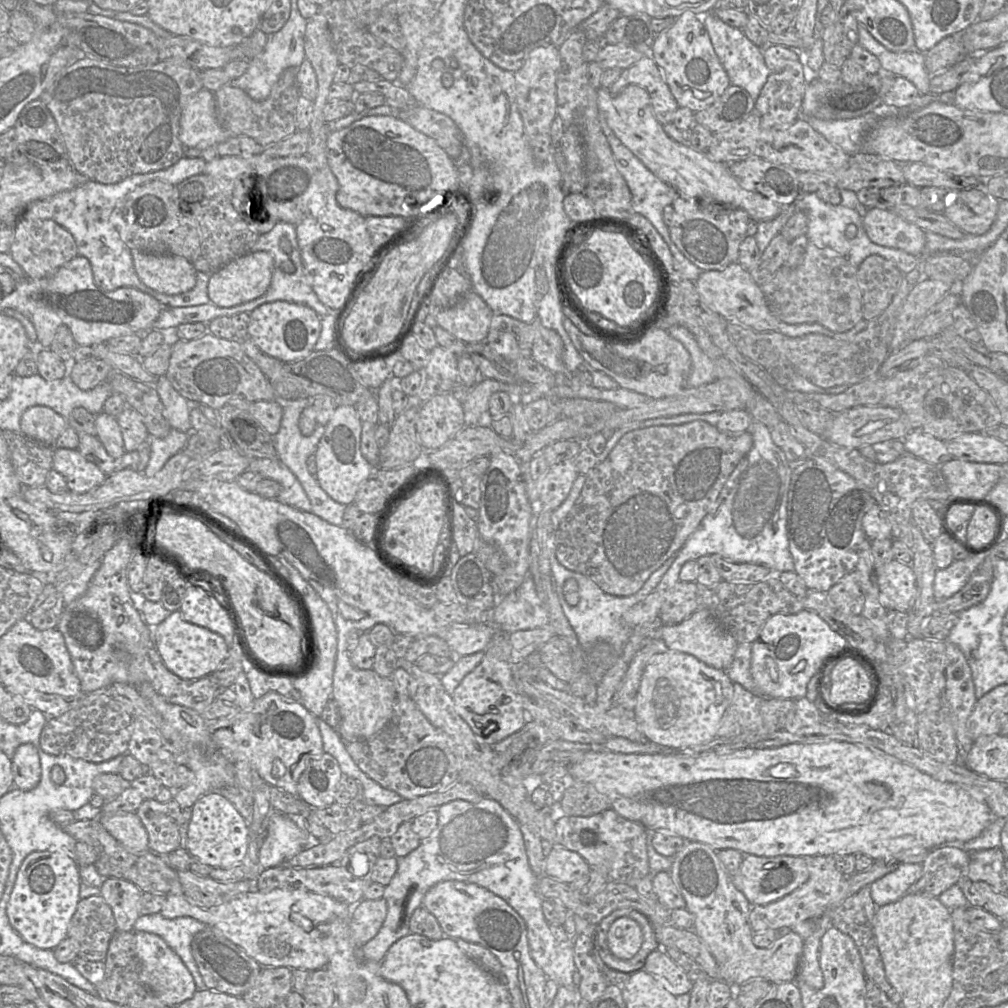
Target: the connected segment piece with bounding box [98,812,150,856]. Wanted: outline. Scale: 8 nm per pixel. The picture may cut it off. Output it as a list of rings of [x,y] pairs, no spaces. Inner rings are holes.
[[[136,813],[101,815],[98,821],[127,851],[136,856],[150,851],[148,834]]]

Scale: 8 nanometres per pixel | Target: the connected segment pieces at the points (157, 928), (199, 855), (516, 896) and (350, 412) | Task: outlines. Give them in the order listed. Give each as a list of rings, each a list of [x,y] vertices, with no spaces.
[[[156,913],[140,915],[134,923],[133,931],[144,931],[160,936],[188,968],[197,990],[207,990],[191,950],[194,936],[206,927],[208,926],[205,923],[191,917],[168,919]]]
[[[221,794],[201,796],[191,809],[186,850],[201,863],[212,868],[231,868],[243,862],[249,845],[249,828],[234,805]]]
[[[484,796],[478,802],[462,799],[453,800],[438,807],[437,813],[437,826],[429,837],[421,840],[420,845],[406,856],[397,857],[397,872],[390,883],[384,886],[384,898],[388,905],[387,916],[377,935],[360,949],[361,958],[366,961],[381,963],[389,948],[399,939],[410,934],[410,918],[417,908],[423,906],[425,893],[438,883],[457,880],[481,886],[502,898],[513,908],[526,924],[529,951],[536,965],[548,979],[556,982],[559,987],[578,991],[578,987],[573,982],[573,974],[576,972],[573,948],[563,947],[550,932],[542,911],[544,898],[538,892],[539,878],[533,873],[528,862],[519,823],[498,801],[487,796]]]
[[[337,406],[314,453],[315,477],[320,487],[334,501],[345,506],[354,503],[360,487],[374,476],[374,468],[361,453],[361,429],[362,421],[353,406]]]

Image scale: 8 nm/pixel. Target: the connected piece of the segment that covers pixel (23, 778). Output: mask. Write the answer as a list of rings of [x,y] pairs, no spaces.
[[[32,744],[20,745],[11,757],[14,787],[28,791],[41,779],[41,764],[37,749]]]

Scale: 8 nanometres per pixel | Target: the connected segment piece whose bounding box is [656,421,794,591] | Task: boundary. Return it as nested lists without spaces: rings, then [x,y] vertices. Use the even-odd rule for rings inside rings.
[[[752,421],[748,429],[753,438],[752,448],[740,460],[729,476],[717,502],[714,504],[714,511],[703,518],[696,531],[688,538],[656,590],[666,591],[679,582],[681,568],[686,562],[696,561],[702,556],[713,554],[719,554],[733,563],[764,565],[774,573],[794,571],[794,561],[789,551],[787,535],[787,491],[791,480],[792,467],[784,452],[772,441],[770,431],[764,424]]]

